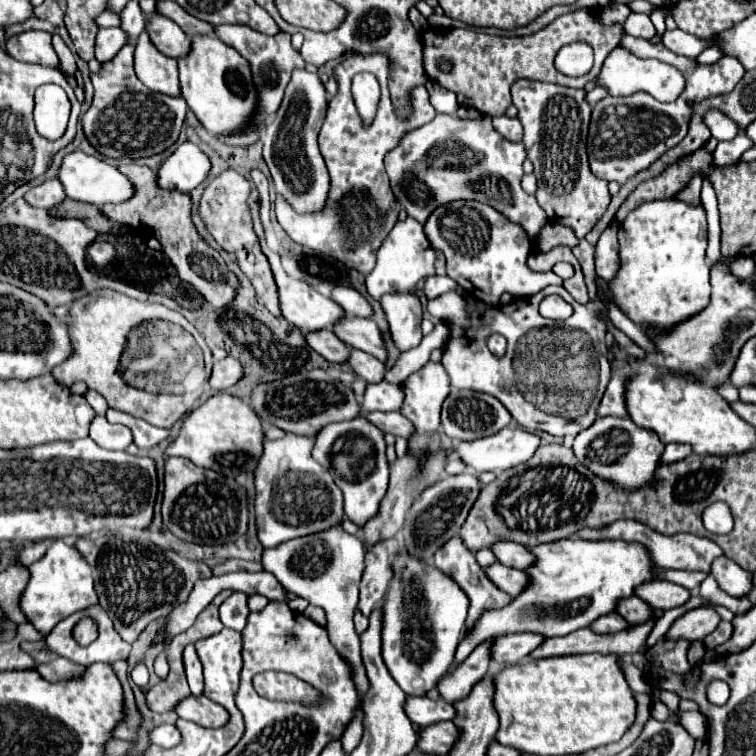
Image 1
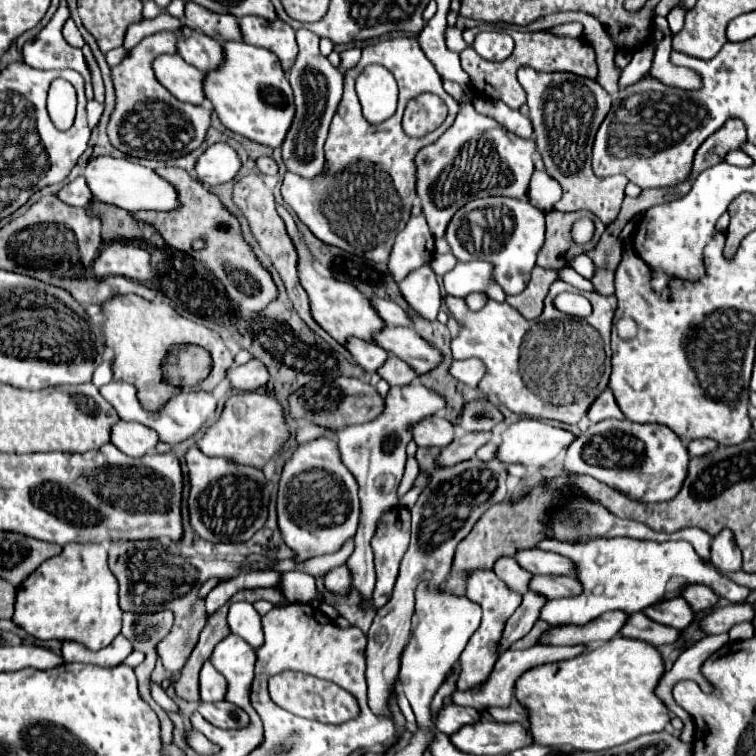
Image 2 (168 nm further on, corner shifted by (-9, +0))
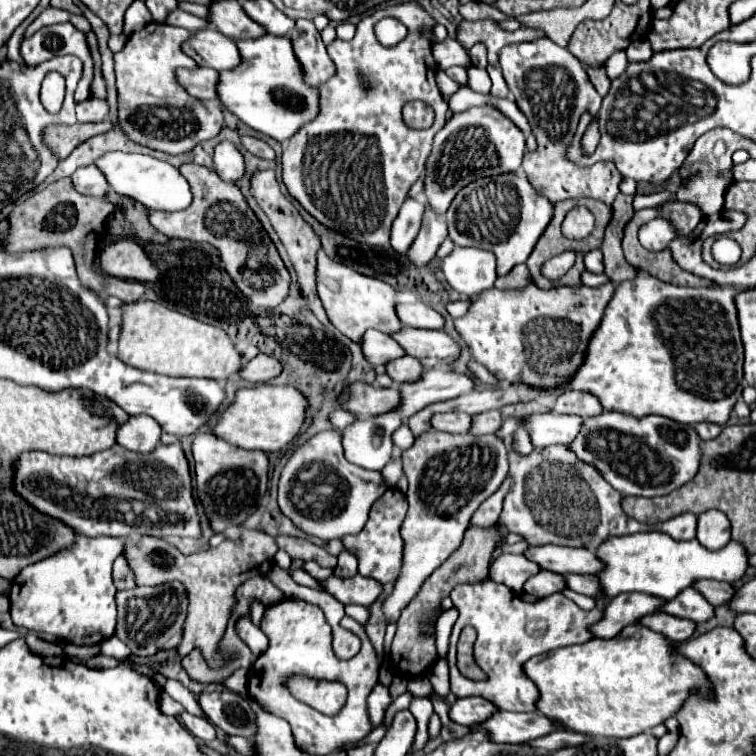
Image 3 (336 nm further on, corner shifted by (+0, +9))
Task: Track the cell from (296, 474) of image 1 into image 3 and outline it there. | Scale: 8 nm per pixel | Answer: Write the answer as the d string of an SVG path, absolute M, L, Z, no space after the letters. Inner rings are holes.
M326 430L306 440L288 460L278 484L278 504L302 532L324 540L356 534L368 520L370 506L388 490L382 472L364 470L344 458L338 430Z

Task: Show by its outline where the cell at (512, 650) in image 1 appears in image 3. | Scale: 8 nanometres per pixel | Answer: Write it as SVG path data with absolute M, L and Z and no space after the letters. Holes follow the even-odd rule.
M640 592L618 594L604 610L604 618L592 626L592 632L598 634L600 638L614 638L626 626L638 624L644 616L660 612L664 604L666 604L664 598L652 598L650 594Z

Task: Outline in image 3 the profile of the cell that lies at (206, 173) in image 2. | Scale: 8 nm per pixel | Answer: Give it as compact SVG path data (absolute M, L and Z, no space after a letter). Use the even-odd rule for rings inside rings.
M222 142L214 150L214 170L226 182L236 182L244 176L244 156L232 142Z

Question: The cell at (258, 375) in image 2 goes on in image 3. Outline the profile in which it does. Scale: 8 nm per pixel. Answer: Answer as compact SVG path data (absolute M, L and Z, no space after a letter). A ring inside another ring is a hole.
M258 354L256 358L252 358L250 362L246 362L240 370L240 376L252 384L262 384L262 382L270 382L274 378L280 376L280 360L268 356L268 354Z

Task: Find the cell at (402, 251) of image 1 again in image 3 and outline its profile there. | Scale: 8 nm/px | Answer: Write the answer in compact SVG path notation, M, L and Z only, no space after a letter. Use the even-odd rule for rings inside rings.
M406 198L406 202L402 204L400 214L392 226L390 242L396 252L406 252L408 246L412 246L412 242L420 230L422 214L424 214L424 206L420 202L416 202L414 198Z

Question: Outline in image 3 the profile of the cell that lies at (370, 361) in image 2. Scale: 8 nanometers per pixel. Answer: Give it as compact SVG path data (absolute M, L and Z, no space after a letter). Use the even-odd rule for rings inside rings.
M368 330L364 334L362 350L364 350L364 356L368 358L368 362L372 362L374 366L378 366L378 364L386 366L392 360L406 356L404 348L400 344L396 344L396 340L392 336L382 334L378 330Z

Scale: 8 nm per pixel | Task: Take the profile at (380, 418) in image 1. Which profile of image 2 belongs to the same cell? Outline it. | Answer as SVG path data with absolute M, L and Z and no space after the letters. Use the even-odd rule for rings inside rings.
M425 417L421 423L409 427L413 431L413 441L419 447L447 447L453 441L453 425L441 417Z

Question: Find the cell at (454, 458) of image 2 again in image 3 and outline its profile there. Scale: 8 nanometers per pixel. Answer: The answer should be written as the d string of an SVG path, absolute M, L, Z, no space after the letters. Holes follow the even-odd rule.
M490 410L490 412L484 412L484 414L478 414L474 418L474 426L472 426L472 434L494 434L496 430L500 430L502 426L502 414L500 410Z

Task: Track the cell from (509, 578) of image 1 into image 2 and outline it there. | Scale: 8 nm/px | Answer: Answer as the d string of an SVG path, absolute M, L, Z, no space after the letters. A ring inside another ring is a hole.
M533 575L529 581L529 591L545 595L545 599L557 599L581 593L581 585L571 575Z

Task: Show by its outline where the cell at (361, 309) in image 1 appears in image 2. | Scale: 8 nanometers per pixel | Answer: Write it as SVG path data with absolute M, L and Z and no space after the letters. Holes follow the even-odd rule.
M371 297L369 299L377 311L377 315L381 315L381 319L387 325L399 325L399 327L411 327L411 319L405 315L405 311L387 299L379 299L379 297Z

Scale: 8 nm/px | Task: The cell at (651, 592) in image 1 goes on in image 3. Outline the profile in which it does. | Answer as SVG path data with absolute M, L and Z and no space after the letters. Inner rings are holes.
M698 580L694 584L694 588L698 592L702 592L708 602L712 602L714 606L720 606L720 604L728 604L734 596L734 586L728 584L728 582L716 582L716 580Z

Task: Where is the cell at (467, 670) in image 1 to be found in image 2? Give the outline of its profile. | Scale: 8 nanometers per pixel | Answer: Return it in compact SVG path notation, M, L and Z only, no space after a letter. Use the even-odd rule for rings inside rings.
M527 591L523 595L523 603L517 607L517 611L513 613L513 617L507 621L507 625L503 629L499 653L507 651L515 641L523 639L533 629L543 605L545 605L545 599L541 595L537 595L533 591Z

